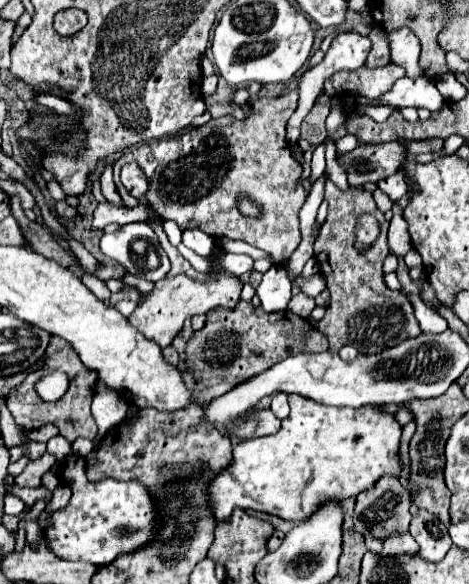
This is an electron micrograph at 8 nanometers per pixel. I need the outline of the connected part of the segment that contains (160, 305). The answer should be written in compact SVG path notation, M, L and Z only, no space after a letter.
M210 272L206 280L194 280L186 274L178 276L166 276L156 282L156 288L152 294L144 296L144 302L132 312L130 324L136 326L146 338L154 340L162 348L172 344L176 334L182 328L182 322L186 318L192 318L196 314L208 314L216 308L234 308L240 300L242 282L238 276L232 276L228 272Z

